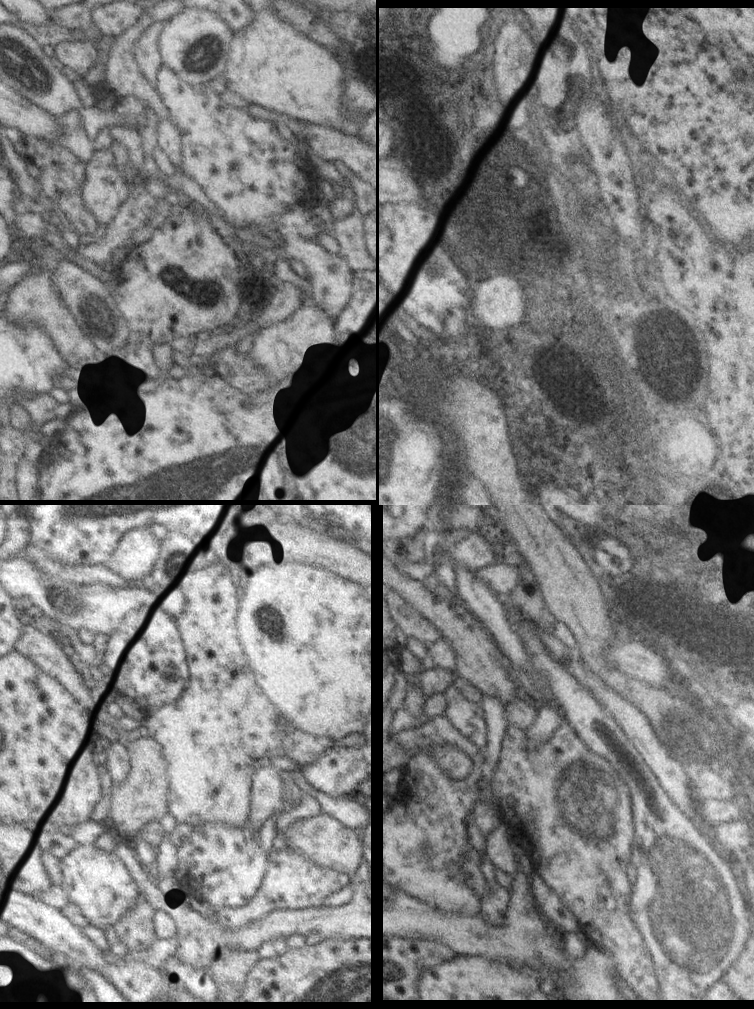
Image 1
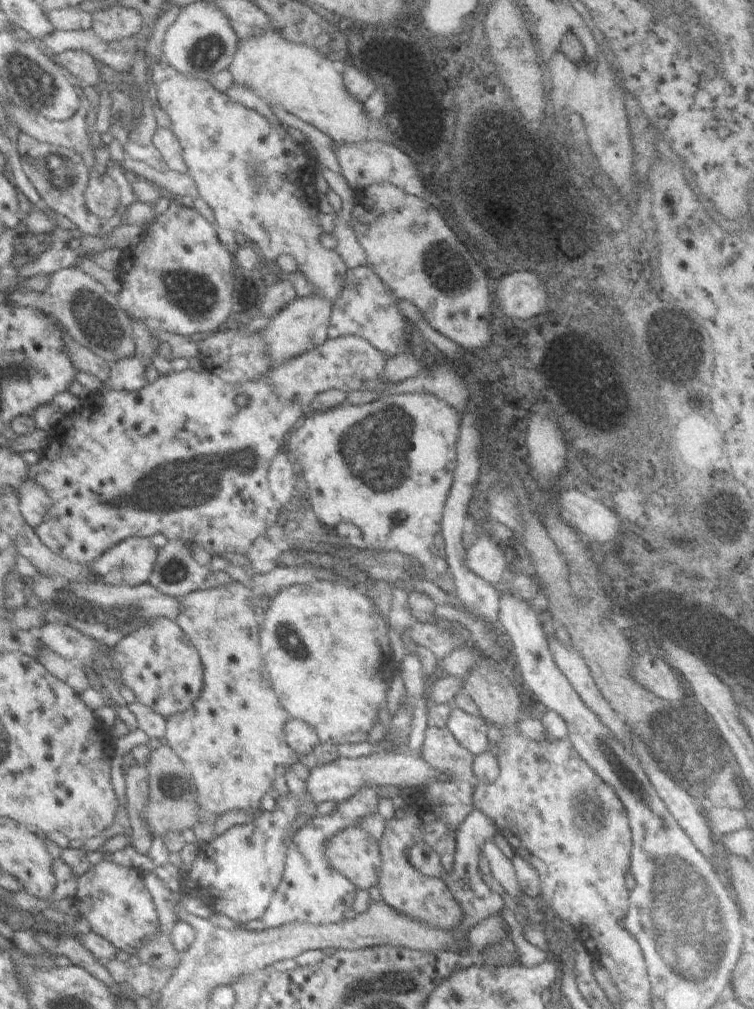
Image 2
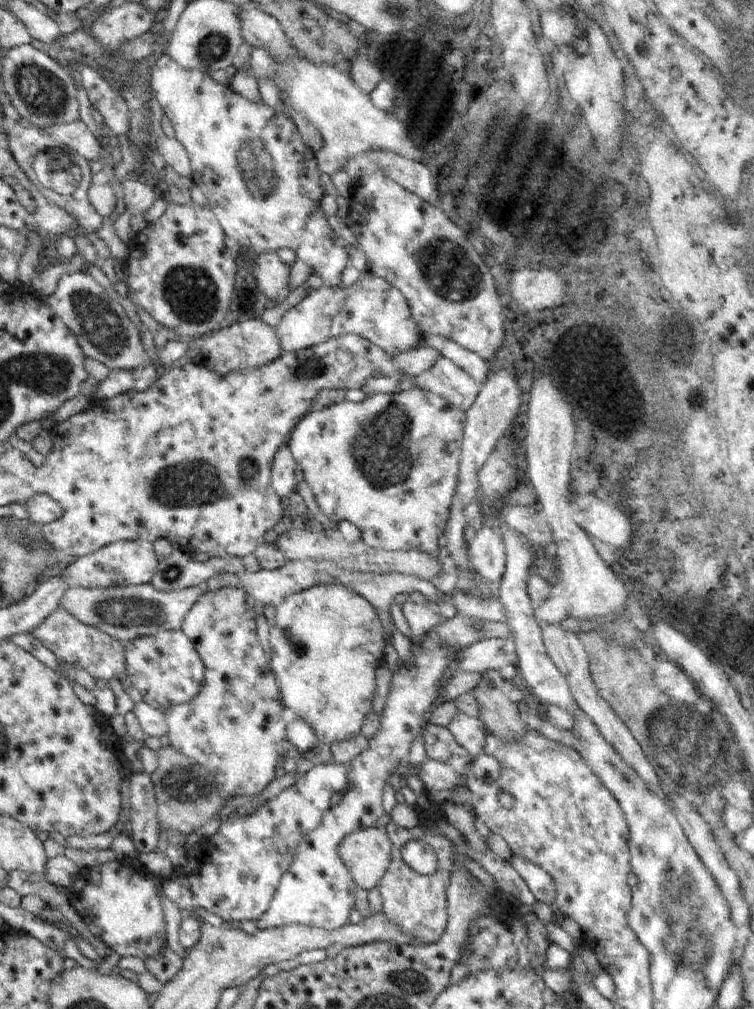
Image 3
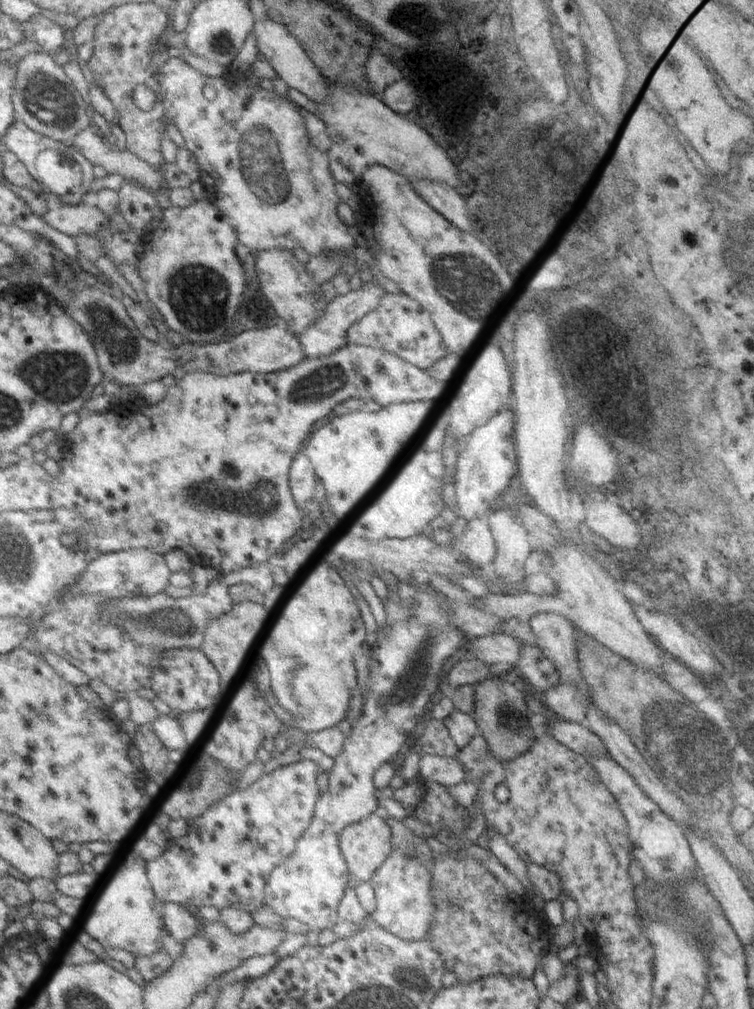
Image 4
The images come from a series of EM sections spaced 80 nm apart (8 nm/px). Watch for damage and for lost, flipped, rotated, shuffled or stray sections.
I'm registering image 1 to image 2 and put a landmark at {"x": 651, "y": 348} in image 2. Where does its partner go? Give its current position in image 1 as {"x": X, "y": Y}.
{"x": 647, "y": 352}

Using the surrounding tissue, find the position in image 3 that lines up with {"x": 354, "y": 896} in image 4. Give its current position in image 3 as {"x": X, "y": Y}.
{"x": 363, "y": 902}

